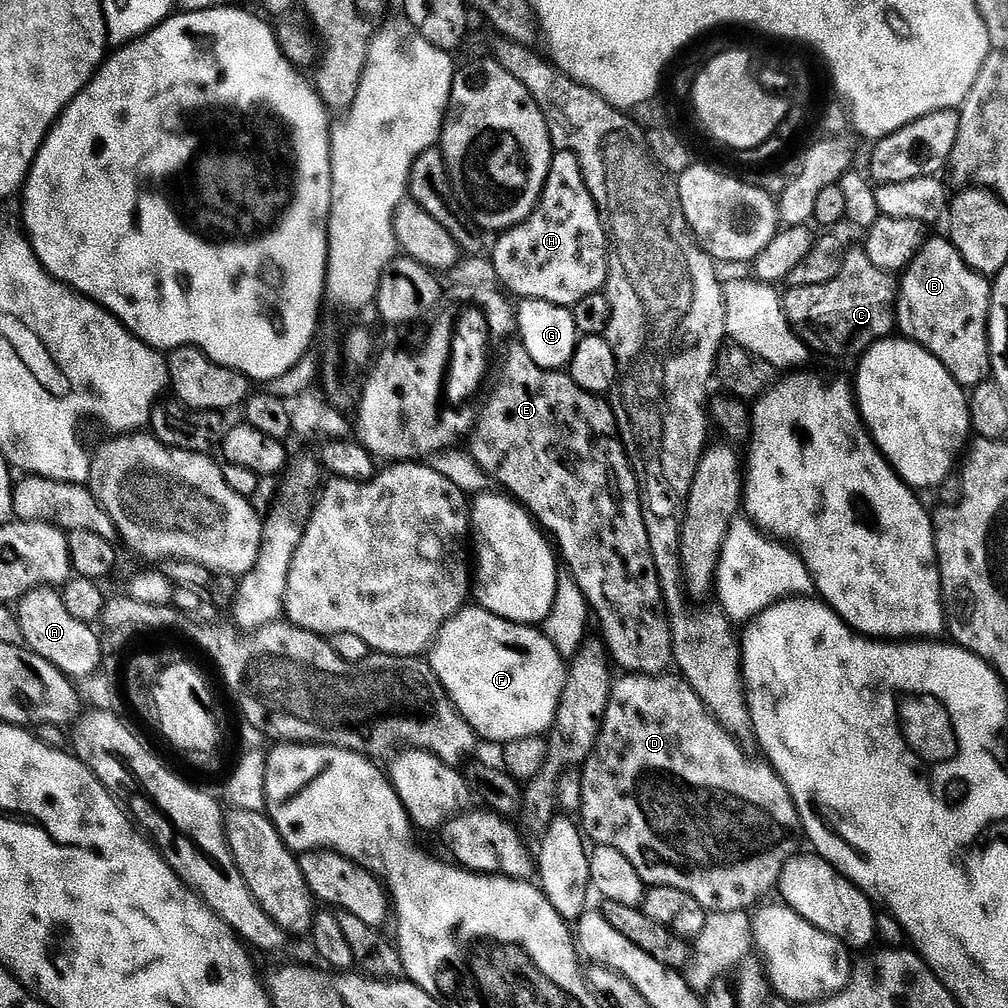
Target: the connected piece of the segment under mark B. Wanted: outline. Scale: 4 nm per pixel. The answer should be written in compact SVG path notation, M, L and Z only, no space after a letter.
M928 238L925 239L924 247L921 248L919 256L908 265L906 271L903 273L902 279L899 281L896 323L899 331L903 333L907 339L913 340L915 344L920 344L927 352L934 354L934 358L938 358L938 362L942 362L942 366L946 366L946 370L950 370L950 374L964 389L971 390L977 388L979 384L985 383L985 381L992 376L992 351L988 348L988 315L990 314L991 305L992 284L990 283L989 277L981 276L980 273L975 272L975 270L964 261L960 251L952 245L951 239L932 240L932 238Z

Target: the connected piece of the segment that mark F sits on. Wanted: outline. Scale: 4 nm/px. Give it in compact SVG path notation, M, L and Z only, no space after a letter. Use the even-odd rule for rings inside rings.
M465 606L440 627L430 649L430 663L457 712L466 718L481 741L493 740L497 746L503 746L518 738L544 736L556 720L564 689L566 661L539 627L503 620L479 606Z

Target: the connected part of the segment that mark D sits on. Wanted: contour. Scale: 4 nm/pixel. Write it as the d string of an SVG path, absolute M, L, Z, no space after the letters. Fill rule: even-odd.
M624 674L613 683L608 709L604 715L604 725L600 727L600 737L596 739L594 750L582 765L584 773L580 776L580 816L582 831L589 841L596 846L610 846L626 858L638 870L638 874L648 886L670 886L674 890L686 890L708 912L743 912L752 910L761 903L760 899L768 891L775 889L780 882L782 866L792 856L801 851L802 825L800 815L772 765L759 759L742 754L742 750L720 727L720 723L708 712L708 707L698 698L698 694L679 674L662 676L638 676Z

